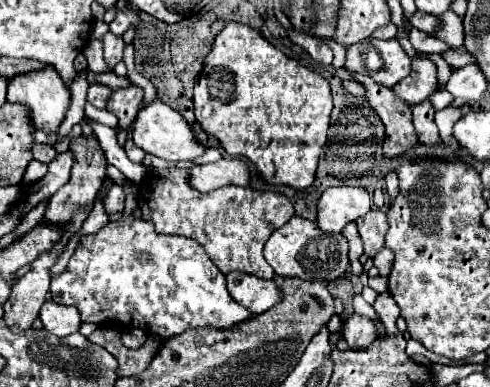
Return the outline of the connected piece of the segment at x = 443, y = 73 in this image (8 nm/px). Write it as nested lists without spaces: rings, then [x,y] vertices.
[[[426,53],[426,57],[432,61],[432,63],[436,63],[436,67],[438,67],[438,81],[440,81],[440,89],[446,89],[446,81],[448,81],[448,77],[450,77],[450,65],[444,61],[444,57],[442,55],[438,55],[438,53]]]

